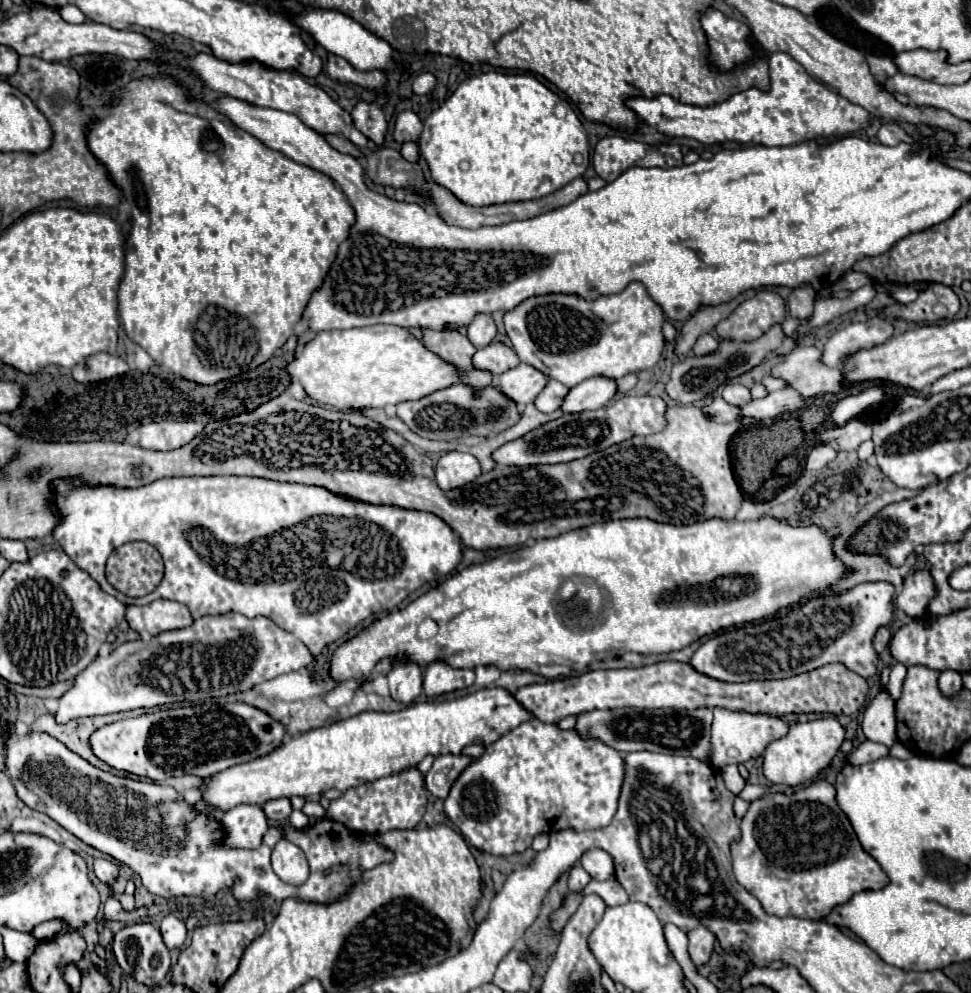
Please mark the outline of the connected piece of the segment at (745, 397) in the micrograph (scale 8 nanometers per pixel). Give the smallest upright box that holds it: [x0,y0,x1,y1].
[722,384,752,408]

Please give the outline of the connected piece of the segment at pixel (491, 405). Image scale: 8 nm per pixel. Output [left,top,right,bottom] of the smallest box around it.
[398,382,520,440]

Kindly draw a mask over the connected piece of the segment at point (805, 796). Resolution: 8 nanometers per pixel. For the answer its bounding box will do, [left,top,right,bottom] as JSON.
[730,778,888,920]

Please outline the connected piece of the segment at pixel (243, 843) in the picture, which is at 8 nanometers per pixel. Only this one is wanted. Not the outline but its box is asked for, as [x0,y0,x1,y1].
[220,804,268,848]

